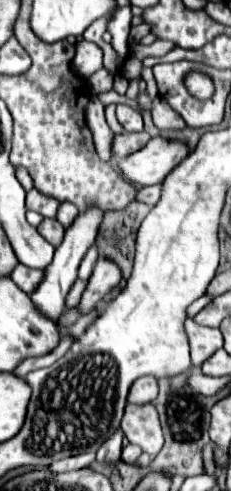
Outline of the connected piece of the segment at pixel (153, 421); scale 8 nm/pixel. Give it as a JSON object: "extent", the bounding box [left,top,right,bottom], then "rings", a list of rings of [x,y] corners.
{"extent":[122,404,164,456],"rings":[[[126,404],[122,418],[122,430],[128,442],[138,444],[146,454],[156,456],[164,446],[164,436],[158,420],[158,412],[152,404]]]}

